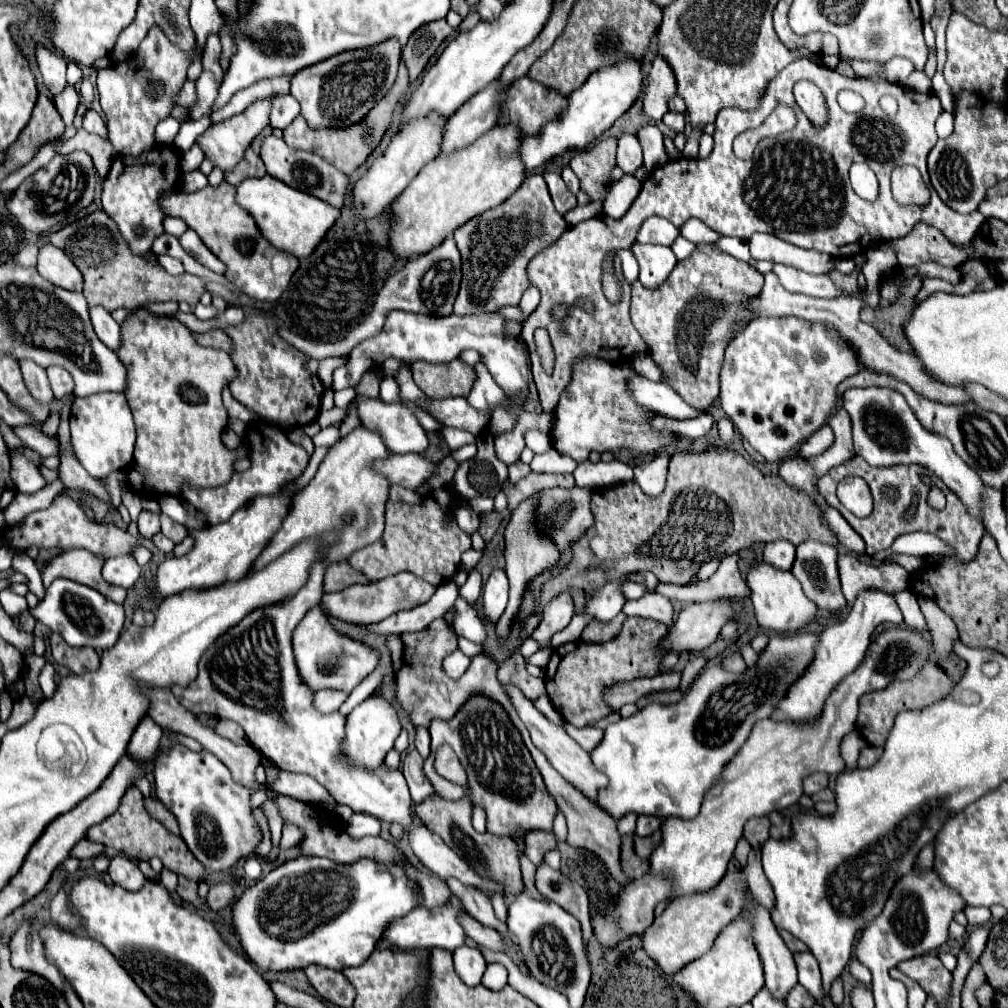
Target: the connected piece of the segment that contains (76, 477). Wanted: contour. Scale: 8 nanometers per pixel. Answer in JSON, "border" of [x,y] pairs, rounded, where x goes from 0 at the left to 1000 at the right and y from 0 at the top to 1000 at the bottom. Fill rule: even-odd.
{"border":[[[71,391],[71,393],[70,398],[60,407],[61,419],[57,429],[62,447],[61,458],[58,464],[59,474],[63,476],[64,484],[68,484],[68,486],[74,486],[74,484],[88,486],[90,490],[94,490],[94,492],[100,494],[102,498],[110,498],[110,492],[108,492],[108,488],[104,486],[102,476],[96,476],[96,474],[88,472],[80,460],[78,460],[76,454],[74,454],[74,450],[72,450],[68,424],[70,402],[74,396],[74,392]]]}

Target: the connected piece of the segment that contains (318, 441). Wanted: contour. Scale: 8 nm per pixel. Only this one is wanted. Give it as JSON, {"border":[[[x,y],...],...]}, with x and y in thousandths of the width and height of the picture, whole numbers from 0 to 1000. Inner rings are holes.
{"border":[[[328,423],[328,425],[322,425],[322,427],[318,427],[313,435],[311,435],[311,440],[313,442],[330,442],[330,440],[334,440],[336,438],[336,425],[334,423]]]}

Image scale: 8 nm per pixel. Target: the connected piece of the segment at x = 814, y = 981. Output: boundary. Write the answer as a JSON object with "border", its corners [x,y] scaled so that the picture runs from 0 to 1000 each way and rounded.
{"border":[[[789,944],[789,956],[793,962],[793,976],[809,988],[811,994],[814,994],[816,982],[814,982],[814,964],[813,964],[813,956],[807,950],[805,944]]]}

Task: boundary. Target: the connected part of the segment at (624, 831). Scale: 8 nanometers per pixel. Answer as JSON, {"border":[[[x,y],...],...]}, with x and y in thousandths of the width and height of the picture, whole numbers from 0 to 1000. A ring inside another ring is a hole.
{"border":[[[623,807],[612,814],[612,823],[616,829],[629,827],[632,811],[630,807]]]}

